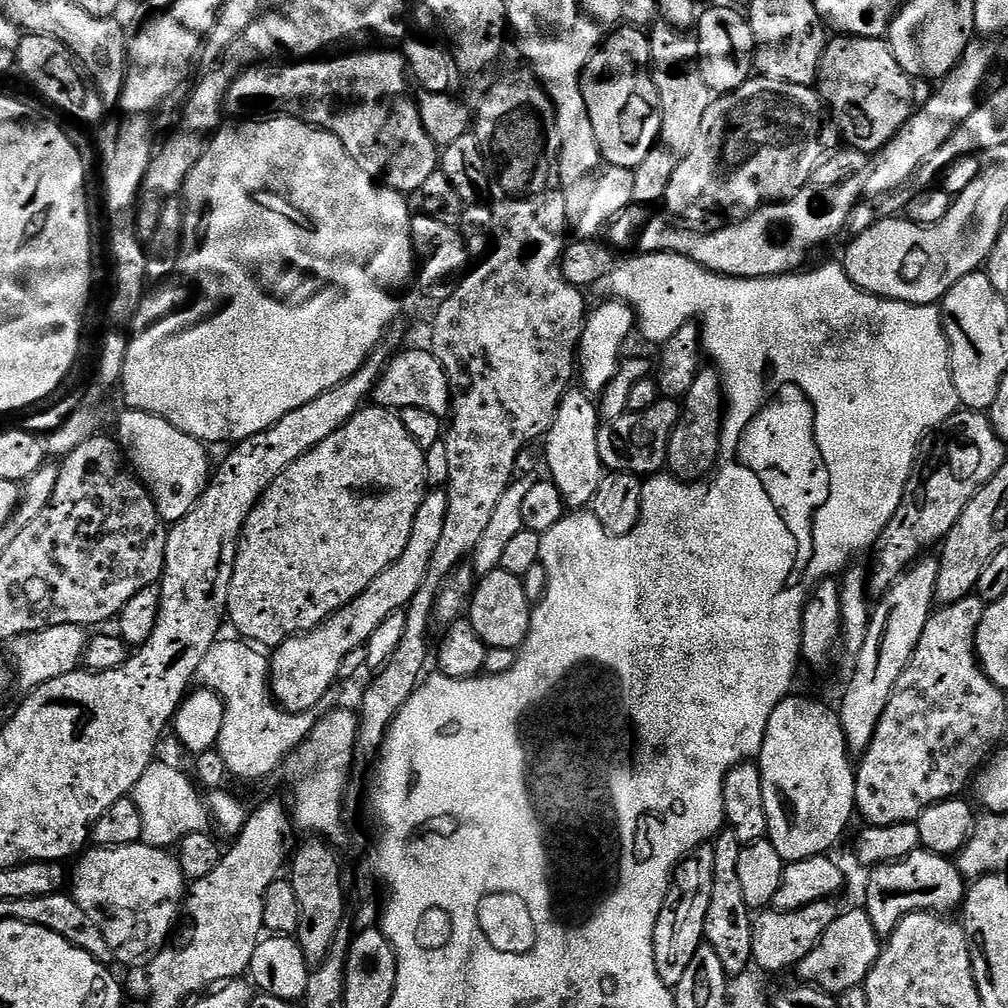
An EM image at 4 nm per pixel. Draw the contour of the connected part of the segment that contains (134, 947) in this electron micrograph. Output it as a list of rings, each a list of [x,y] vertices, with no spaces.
[[[143,842],[130,846],[114,846],[102,848],[92,846],[75,861],[76,869],[70,872],[70,895],[86,915],[92,919],[94,926],[102,930],[102,938],[110,945],[113,961],[136,966],[147,961],[149,957],[160,951],[169,943],[176,919],[181,919],[182,905],[186,900],[186,881],[180,863],[171,851],[155,848]]]

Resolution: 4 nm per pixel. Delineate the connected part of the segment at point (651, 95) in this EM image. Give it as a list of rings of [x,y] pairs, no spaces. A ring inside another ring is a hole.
[[[621,26],[608,33],[604,43],[586,62],[584,73],[580,75],[582,98],[586,98],[586,110],[590,114],[590,123],[594,126],[594,138],[598,138],[600,154],[605,165],[614,168],[634,169],[643,162],[646,154],[657,147],[660,138],[660,99],[658,90],[652,81],[652,55],[648,32],[640,26]]]

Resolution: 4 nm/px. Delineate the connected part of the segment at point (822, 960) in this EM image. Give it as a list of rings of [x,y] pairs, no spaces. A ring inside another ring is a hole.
[[[856,906],[849,912],[841,911],[836,920],[830,922],[830,930],[822,934],[818,946],[814,946],[814,950],[802,958],[798,965],[799,979],[829,994],[841,994],[851,988],[859,989],[880,957],[881,947],[882,937],[874,930],[874,924],[863,907]]]

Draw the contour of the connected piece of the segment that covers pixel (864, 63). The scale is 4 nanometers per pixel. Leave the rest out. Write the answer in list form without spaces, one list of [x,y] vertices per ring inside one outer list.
[[[843,34],[829,39],[824,45],[824,53],[820,59],[818,73],[818,91],[827,111],[836,119],[840,132],[844,135],[843,143],[849,148],[857,148],[869,154],[875,154],[886,147],[902,130],[902,126],[911,117],[917,103],[916,92],[912,89],[913,77],[908,76],[898,66],[898,58],[890,50],[887,39],[862,38],[861,36],[845,36]]]

